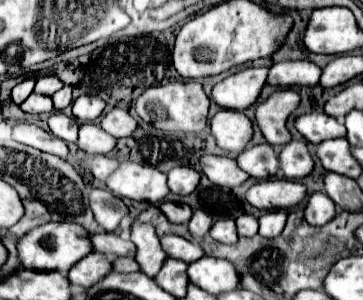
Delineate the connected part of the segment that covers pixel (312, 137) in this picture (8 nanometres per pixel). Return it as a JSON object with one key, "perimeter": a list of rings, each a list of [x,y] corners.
{"perimeter":[[[314,111],[296,117],[294,127],[312,145],[318,145],[326,139],[336,139],[336,137],[346,135],[342,121],[338,121],[336,117],[328,117],[326,113],[314,113]]]}

